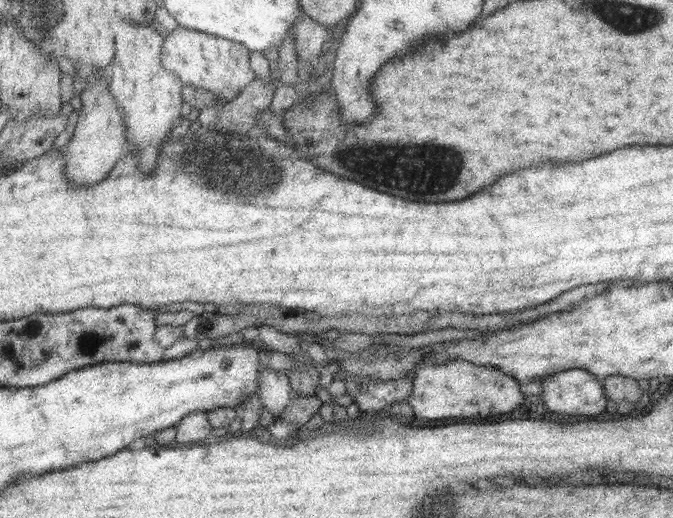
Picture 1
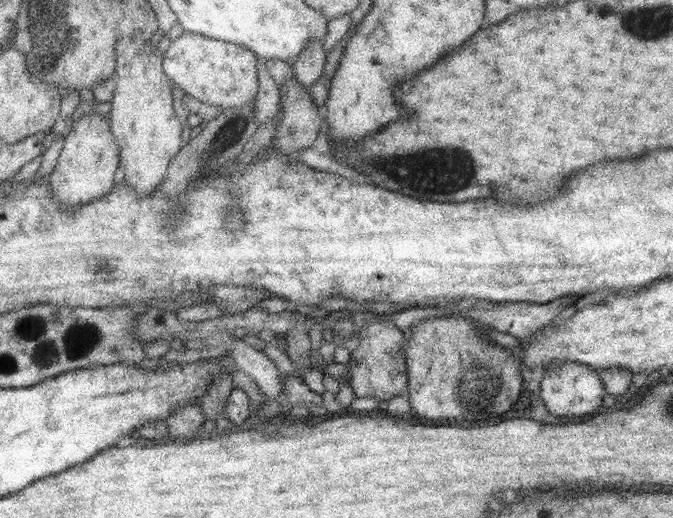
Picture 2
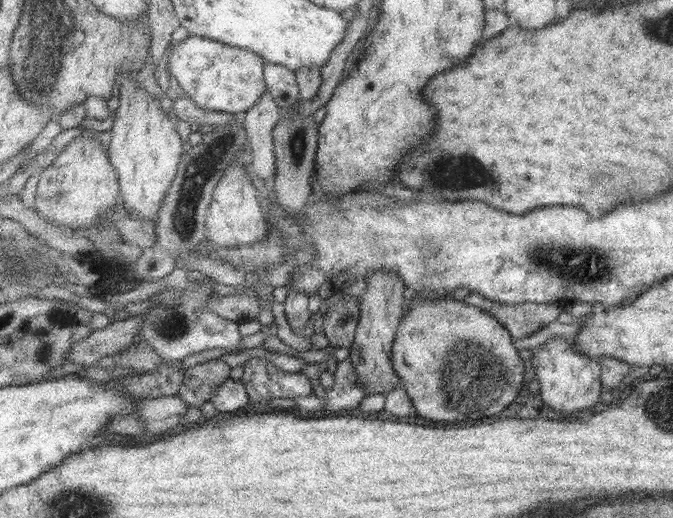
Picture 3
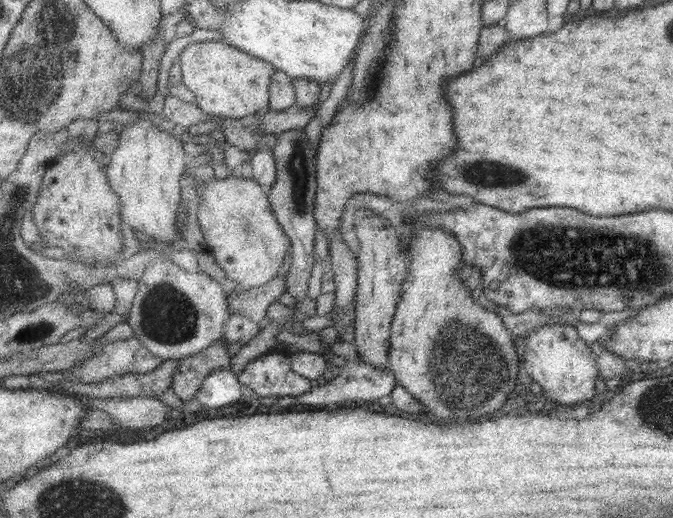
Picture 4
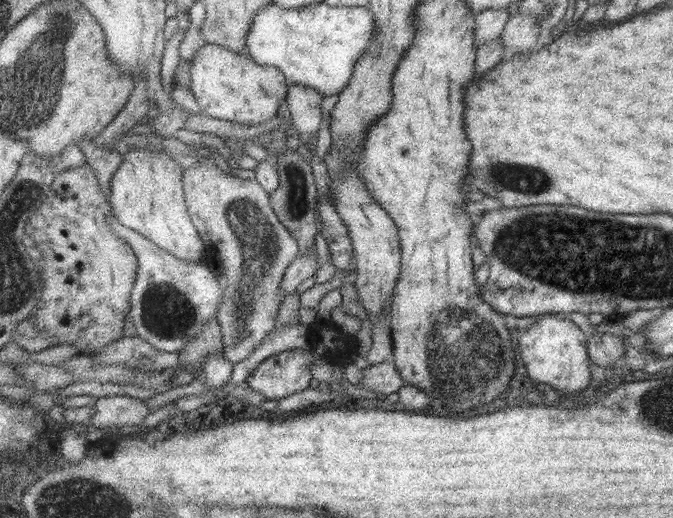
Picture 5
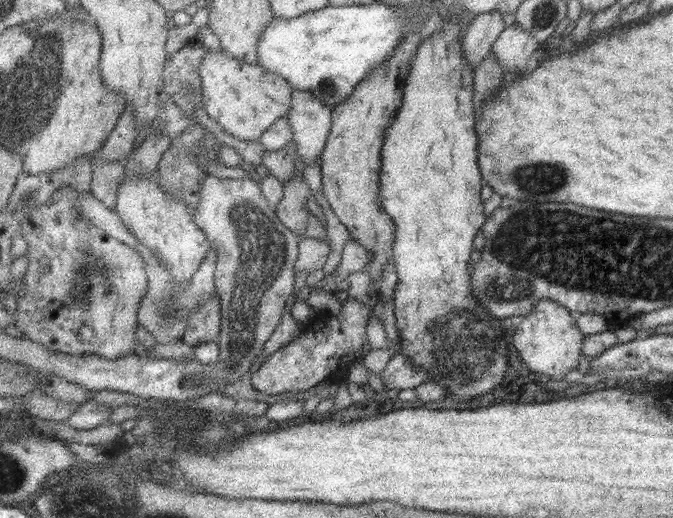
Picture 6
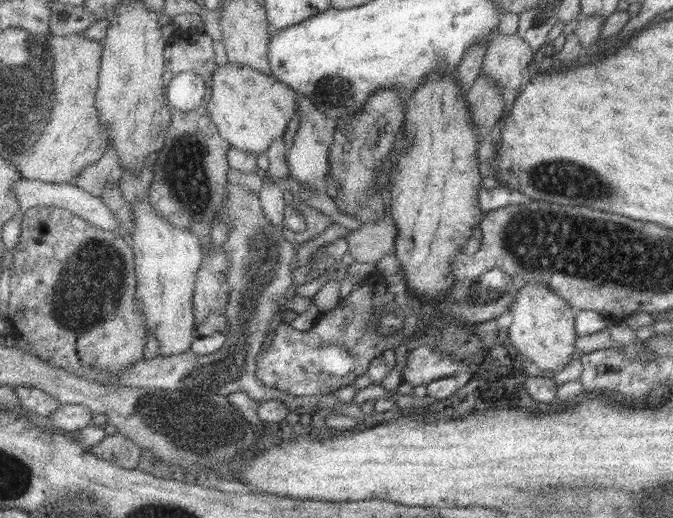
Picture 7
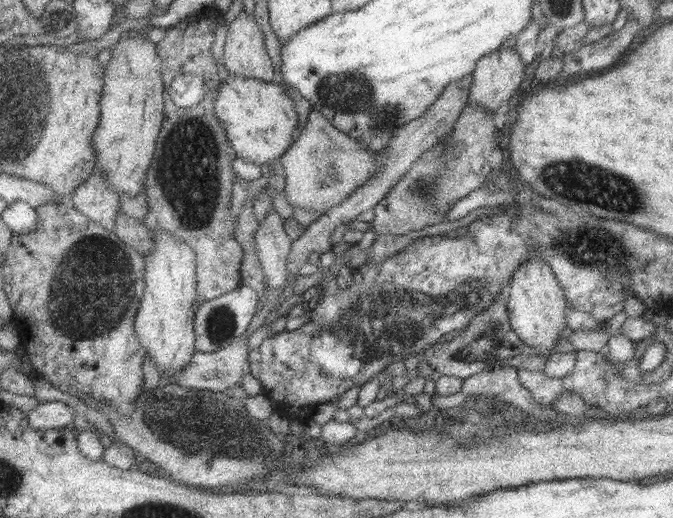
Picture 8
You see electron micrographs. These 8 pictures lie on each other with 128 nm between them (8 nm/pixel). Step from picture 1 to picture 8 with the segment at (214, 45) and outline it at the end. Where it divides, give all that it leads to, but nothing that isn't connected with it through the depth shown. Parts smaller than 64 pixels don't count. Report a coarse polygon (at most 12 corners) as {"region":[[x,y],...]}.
{"region":[[230,75],[215,113],[243,160],[270,166],[296,141],[278,82]]}

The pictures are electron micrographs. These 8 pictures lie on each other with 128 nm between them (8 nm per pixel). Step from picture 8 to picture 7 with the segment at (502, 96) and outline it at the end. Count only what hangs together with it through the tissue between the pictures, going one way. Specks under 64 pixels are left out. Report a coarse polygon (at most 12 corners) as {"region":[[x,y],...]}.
{"region":[[497,32],[481,70],[505,95],[525,84],[531,48]]}

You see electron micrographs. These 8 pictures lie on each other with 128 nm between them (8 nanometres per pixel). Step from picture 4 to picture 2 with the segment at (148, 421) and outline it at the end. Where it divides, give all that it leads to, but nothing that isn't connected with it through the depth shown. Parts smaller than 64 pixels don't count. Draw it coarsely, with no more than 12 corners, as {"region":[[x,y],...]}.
{"region":[[198,403],[169,415],[173,439],[193,438],[206,419]]}

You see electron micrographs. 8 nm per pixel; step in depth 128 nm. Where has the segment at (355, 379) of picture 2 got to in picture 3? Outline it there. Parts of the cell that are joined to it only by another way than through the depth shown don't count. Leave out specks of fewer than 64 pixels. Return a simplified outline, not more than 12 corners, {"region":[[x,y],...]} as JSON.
{"region":[[375,271],[350,348],[367,394],[400,384],[391,352],[406,285]]}

